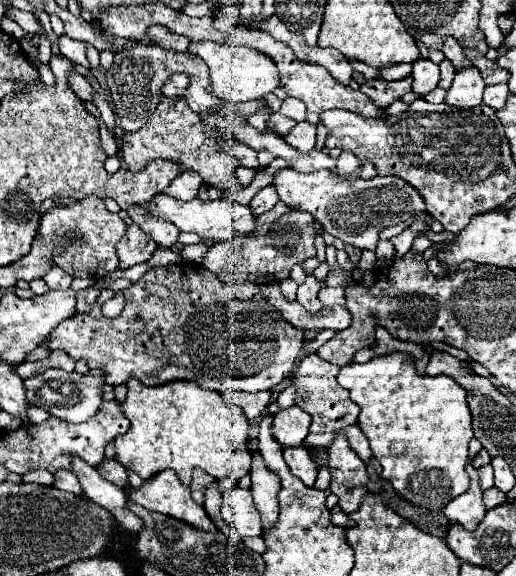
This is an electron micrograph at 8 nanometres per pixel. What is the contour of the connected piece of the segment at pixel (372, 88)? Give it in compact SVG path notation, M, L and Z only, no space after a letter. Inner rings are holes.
M412 77L400 79L400 81L386 81L386 79L374 79L360 85L360 91L368 95L378 107L388 107L396 99L400 99L404 93L408 93L412 87Z

